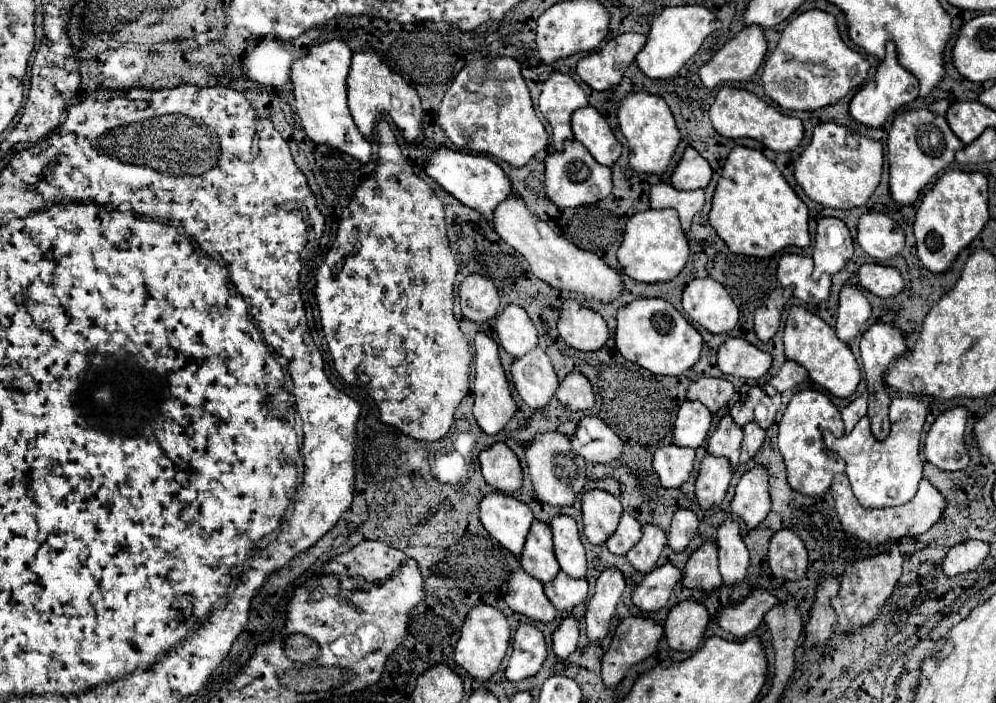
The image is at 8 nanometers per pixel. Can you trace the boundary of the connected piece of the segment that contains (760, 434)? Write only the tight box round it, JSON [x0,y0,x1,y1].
[741,423,765,463]

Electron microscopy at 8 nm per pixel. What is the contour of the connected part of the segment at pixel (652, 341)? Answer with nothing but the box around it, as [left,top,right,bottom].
[615,297,701,375]

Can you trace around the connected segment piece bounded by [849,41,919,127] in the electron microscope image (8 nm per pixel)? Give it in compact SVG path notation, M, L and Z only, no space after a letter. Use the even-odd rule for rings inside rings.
M887 41L887 51L885 51L885 57L881 59L879 67L877 67L877 75L873 81L865 83L851 99L851 115L855 121L867 125L867 127L879 127L893 111L897 111L899 107L911 103L913 99L919 97L919 83L917 79L905 69L899 65L897 61L897 51L895 51L895 45L891 41Z

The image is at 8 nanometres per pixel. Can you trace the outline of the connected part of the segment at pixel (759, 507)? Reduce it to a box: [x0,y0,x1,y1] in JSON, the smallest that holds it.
[731,465,771,529]

